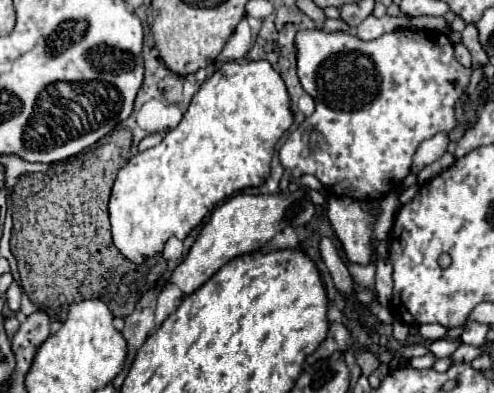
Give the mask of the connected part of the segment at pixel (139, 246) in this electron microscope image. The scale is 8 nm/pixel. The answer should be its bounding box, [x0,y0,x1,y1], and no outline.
[109,60,293,264]

